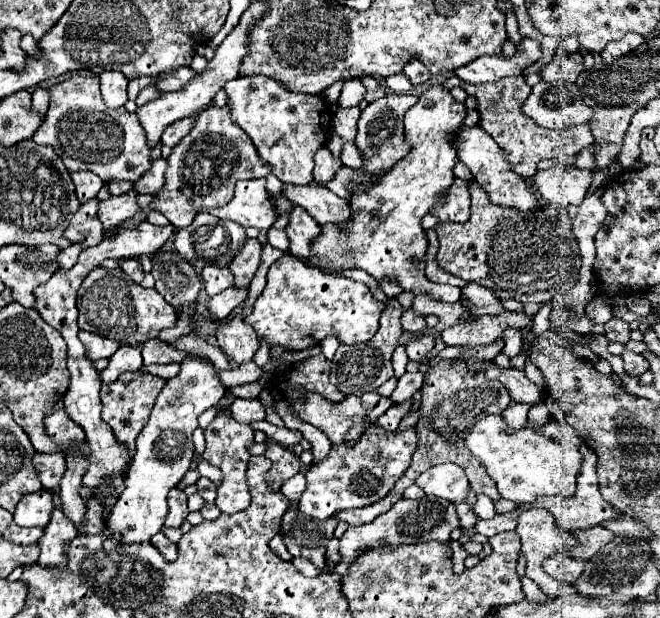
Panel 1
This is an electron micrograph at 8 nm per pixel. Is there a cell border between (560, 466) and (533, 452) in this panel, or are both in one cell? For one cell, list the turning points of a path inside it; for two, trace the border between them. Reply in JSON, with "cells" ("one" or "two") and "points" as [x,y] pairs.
{"cells":"one","points":[[554,461]]}

